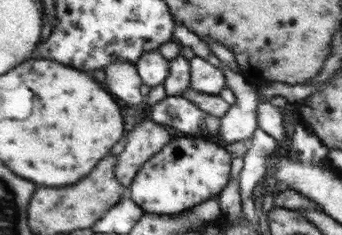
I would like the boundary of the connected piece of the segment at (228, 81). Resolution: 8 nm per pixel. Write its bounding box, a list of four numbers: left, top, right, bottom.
[218,65,258,143]

